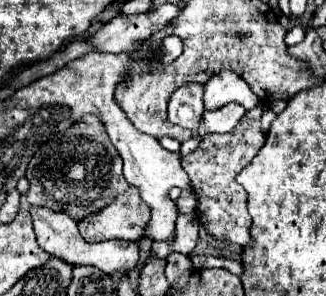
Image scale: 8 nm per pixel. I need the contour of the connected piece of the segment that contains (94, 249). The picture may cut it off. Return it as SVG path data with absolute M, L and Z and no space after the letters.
M32 207L32 221L34 221L34 233L38 239L38 245L48 251L50 255L58 259L66 259L70 265L92 265L98 267L100 271L106 271L106 275L120 273L128 275L130 271L140 267L140 245L138 241L128 241L128 239L110 239L102 243L90 243L82 239L78 231L78 223L64 211L52 211L48 207Z

